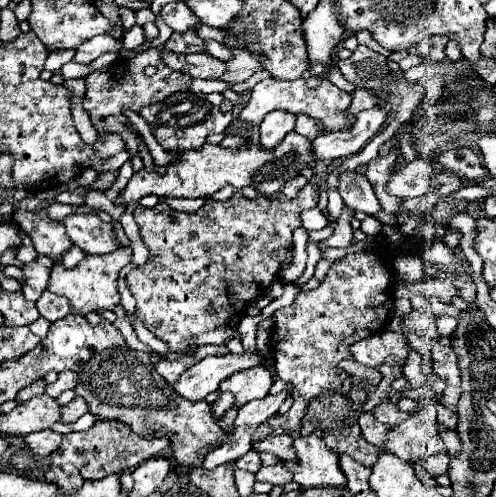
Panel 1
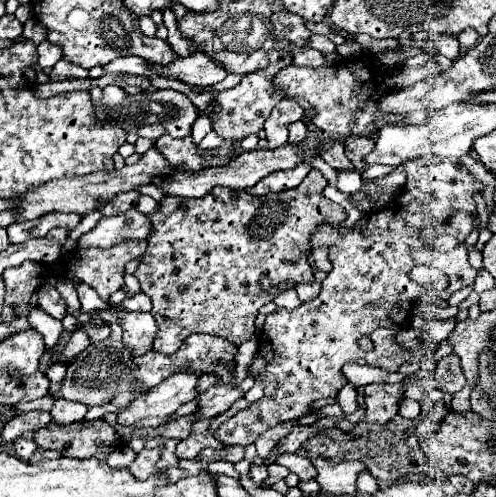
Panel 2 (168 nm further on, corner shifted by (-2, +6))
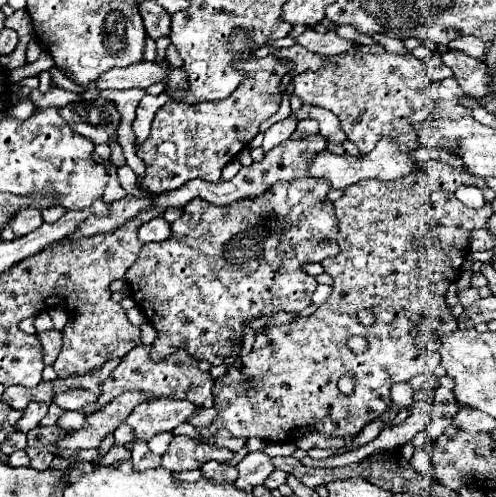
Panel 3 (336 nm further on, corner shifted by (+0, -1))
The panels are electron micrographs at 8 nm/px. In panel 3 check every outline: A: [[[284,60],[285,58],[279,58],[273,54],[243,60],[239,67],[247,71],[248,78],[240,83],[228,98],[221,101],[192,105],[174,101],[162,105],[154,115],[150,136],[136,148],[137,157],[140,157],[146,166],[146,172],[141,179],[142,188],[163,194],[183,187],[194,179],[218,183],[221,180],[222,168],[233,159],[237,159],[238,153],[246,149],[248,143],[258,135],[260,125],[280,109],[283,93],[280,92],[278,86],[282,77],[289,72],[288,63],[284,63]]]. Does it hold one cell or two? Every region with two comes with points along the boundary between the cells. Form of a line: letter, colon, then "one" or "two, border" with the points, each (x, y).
A: one

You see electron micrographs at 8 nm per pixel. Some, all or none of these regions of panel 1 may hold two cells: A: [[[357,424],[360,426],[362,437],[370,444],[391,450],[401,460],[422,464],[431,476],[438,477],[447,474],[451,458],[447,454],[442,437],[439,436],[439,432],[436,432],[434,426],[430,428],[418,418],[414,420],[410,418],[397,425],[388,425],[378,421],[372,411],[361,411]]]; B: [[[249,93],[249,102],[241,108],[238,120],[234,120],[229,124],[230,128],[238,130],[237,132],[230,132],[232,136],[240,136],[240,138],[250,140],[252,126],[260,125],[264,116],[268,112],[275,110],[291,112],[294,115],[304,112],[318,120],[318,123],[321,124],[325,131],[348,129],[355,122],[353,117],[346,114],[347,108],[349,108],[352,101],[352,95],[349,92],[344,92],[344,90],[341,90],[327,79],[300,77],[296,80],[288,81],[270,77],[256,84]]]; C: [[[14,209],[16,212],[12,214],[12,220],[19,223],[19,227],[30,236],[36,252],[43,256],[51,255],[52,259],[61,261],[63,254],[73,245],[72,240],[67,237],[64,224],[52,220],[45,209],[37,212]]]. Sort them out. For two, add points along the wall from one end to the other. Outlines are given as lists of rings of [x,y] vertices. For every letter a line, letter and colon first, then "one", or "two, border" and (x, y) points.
A: one
B: one
C: one

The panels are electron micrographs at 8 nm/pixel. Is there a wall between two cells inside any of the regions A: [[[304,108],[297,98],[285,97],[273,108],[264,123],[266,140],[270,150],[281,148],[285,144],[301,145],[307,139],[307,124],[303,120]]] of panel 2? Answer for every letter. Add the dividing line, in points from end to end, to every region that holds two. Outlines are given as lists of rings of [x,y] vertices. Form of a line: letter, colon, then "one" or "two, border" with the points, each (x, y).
A: two, border (302, 120), (297, 119), (287, 128), (288, 142)

